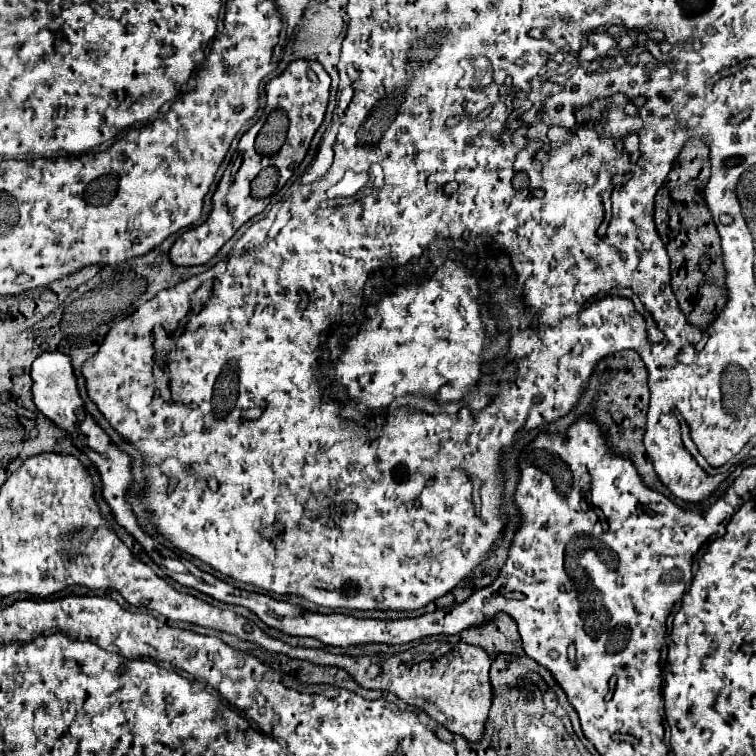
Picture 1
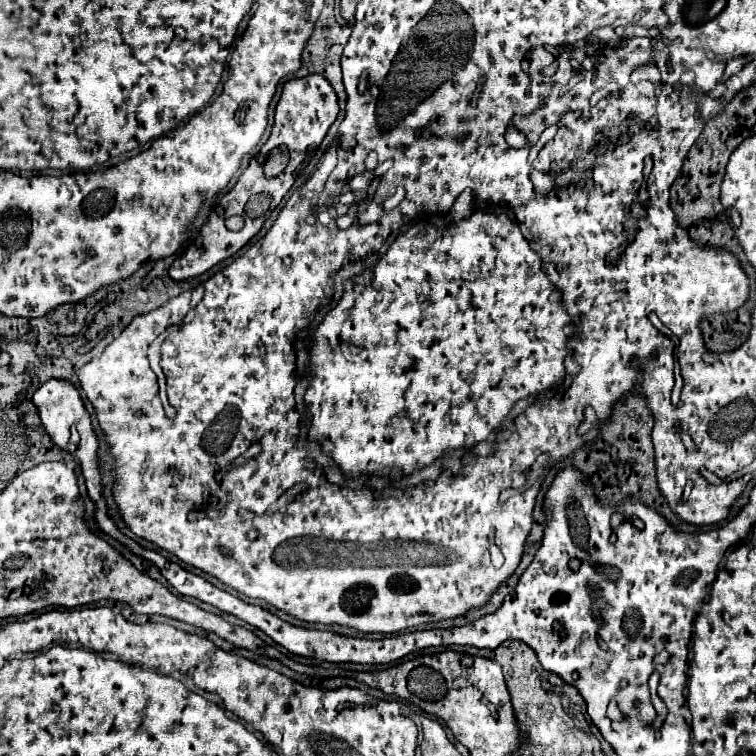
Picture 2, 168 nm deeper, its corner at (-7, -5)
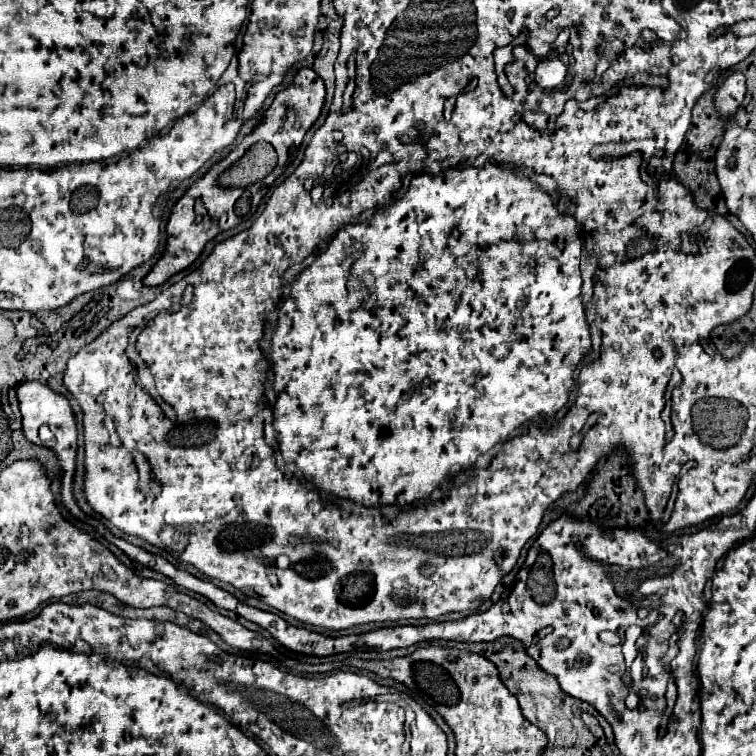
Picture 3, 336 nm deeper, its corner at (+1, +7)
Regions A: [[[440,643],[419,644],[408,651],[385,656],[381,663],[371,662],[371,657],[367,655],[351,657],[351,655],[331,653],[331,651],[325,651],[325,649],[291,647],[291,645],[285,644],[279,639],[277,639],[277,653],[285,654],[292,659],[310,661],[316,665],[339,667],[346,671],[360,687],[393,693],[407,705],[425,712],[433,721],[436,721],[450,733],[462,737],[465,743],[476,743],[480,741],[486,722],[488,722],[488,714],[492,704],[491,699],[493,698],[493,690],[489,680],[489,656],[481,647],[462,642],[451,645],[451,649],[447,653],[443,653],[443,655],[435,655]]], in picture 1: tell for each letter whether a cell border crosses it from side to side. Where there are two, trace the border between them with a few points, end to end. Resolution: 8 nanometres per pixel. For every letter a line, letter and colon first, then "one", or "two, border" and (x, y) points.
A: one

